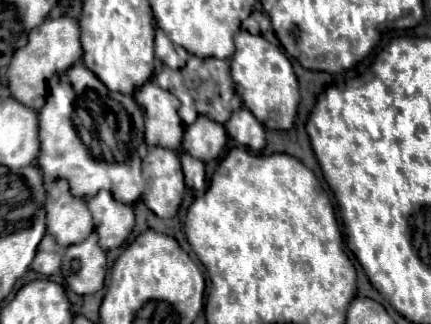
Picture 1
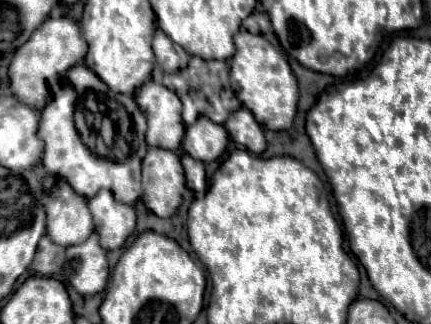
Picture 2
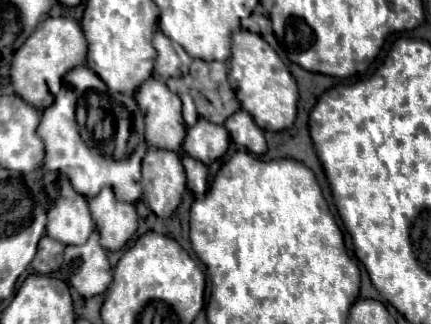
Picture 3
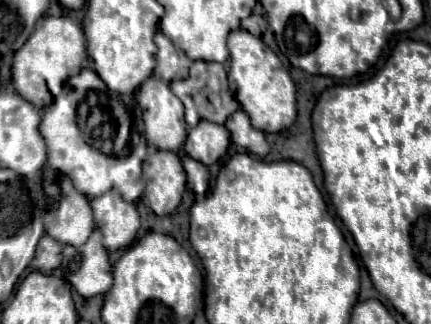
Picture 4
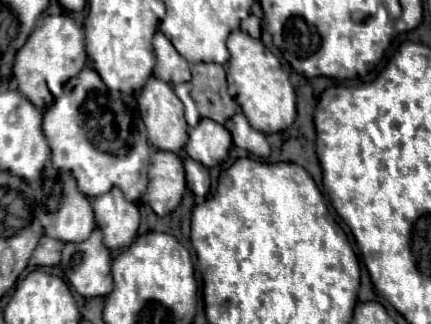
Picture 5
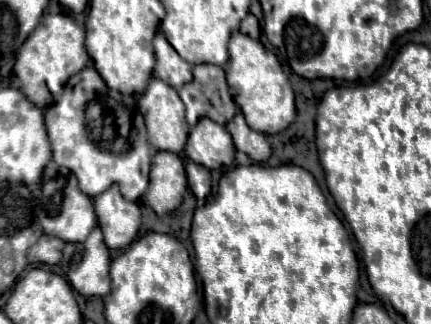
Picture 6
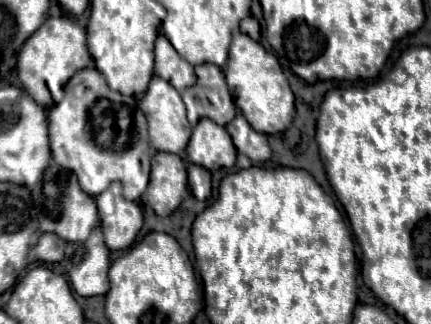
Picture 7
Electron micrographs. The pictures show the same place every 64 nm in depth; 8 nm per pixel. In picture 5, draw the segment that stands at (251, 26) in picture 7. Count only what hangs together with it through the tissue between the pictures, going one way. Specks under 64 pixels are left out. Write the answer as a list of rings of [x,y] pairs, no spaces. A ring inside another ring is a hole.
[[[250,14],[246,20],[242,20],[240,27],[242,31],[248,32],[252,38],[260,38],[262,24],[260,24],[260,18],[256,18],[254,14]]]

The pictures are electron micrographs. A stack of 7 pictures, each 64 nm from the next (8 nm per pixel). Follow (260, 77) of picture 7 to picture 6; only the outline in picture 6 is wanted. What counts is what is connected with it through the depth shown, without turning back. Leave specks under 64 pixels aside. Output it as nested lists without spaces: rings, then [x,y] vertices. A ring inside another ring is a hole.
[[[234,32],[230,36],[228,53],[229,58],[224,71],[229,92],[234,102],[240,106],[240,110],[244,112],[248,126],[262,134],[278,134],[286,130],[296,118],[296,106],[290,80],[282,72],[276,54],[266,50],[260,40],[252,40],[242,32]]]

